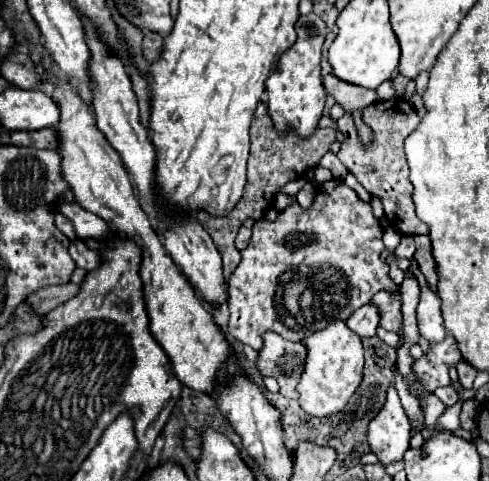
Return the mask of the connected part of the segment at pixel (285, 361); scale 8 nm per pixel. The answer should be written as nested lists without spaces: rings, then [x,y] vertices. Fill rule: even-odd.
[[[266,332],[262,338],[264,344],[258,350],[256,368],[262,376],[272,376],[278,382],[282,396],[298,398],[296,384],[300,380],[306,360],[304,344],[284,340],[276,332]]]

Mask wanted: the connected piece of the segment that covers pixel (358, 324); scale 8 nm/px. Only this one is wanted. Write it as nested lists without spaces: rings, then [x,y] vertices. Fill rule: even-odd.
[[[366,304],[362,308],[358,308],[348,320],[346,320],[346,326],[358,334],[360,338],[372,338],[376,334],[376,328],[378,328],[378,322],[380,322],[380,316],[378,316],[378,310],[374,304]]]

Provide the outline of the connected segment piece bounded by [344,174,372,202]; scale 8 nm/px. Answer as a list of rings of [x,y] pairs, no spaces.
[[[348,174],[344,182],[346,182],[346,184],[348,184],[348,186],[350,186],[358,196],[360,196],[360,200],[366,200],[366,202],[370,202],[370,200],[372,200],[372,196],[366,192],[366,188],[364,188],[364,186],[362,186],[362,184],[352,176],[352,174]]]

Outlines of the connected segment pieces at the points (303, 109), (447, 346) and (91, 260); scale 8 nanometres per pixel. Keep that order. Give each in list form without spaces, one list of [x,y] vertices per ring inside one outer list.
[[[310,12],[298,18],[296,34],[296,44],[280,56],[276,72],[266,80],[266,106],[268,116],[280,132],[292,128],[298,136],[308,138],[318,128],[318,120],[326,102],[326,90],[320,76],[320,56],[322,44],[326,40],[326,24],[318,14]]]
[[[447,335],[441,343],[430,342],[430,350],[424,352],[422,358],[414,362],[414,374],[418,376],[422,390],[434,392],[434,388],[450,384],[448,368],[450,364],[458,364],[458,362],[460,362],[460,354],[456,342],[452,340],[451,335]]]
[[[82,240],[70,242],[70,256],[78,264],[78,268],[84,268],[86,272],[94,270],[100,264],[100,254],[96,250],[90,250]]]

